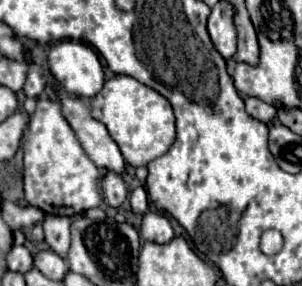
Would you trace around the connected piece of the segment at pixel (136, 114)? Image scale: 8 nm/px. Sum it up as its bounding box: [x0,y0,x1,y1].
[92,75,176,167]

